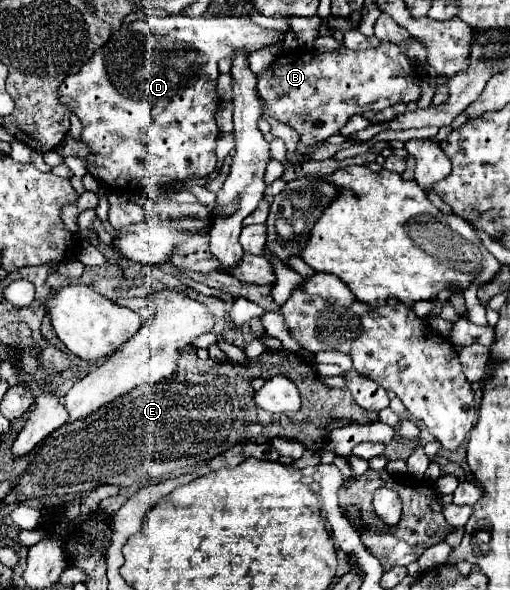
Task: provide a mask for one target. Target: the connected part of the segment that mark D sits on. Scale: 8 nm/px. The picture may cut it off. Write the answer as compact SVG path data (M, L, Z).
M166 16L164 20L170 20L170 26L162 26L160 30L152 30L148 26L146 20L136 20L132 24L124 24L118 32L114 32L114 36L80 68L78 74L72 74L68 76L60 90L58 90L58 98L62 104L66 104L70 108L70 112L74 112L80 122L82 122L82 142L86 142L90 146L90 156L86 158L86 166L88 166L88 172L102 180L104 184L108 184L108 188L112 190L118 190L118 192L140 192L144 190L144 186L150 186L150 184L168 184L172 180L192 180L192 178L208 178L214 168L216 168L216 140L218 140L218 126L216 126L216 120L214 120L214 112L220 104L218 100L218 94L216 94L216 78L218 78L218 60L220 58L230 58L234 56L236 52L254 52L254 50L260 50L276 40L280 40L280 32L278 30L266 30L266 28L260 28L256 24L250 24L250 22L244 22L244 18L188 18L188 16Z

